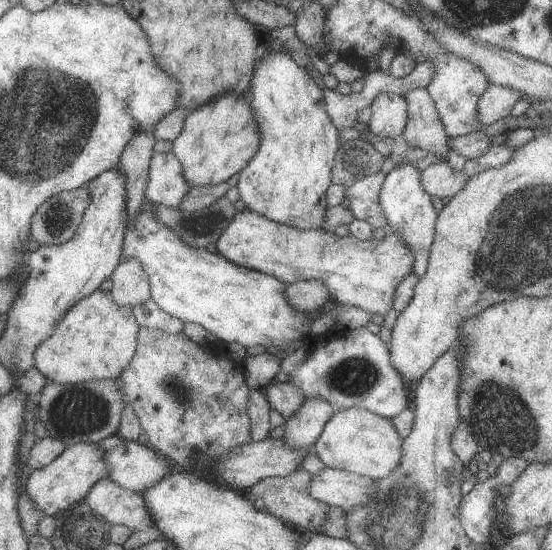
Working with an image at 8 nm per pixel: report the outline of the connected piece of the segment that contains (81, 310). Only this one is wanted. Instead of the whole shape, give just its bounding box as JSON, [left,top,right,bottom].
[34,289,140,385]

